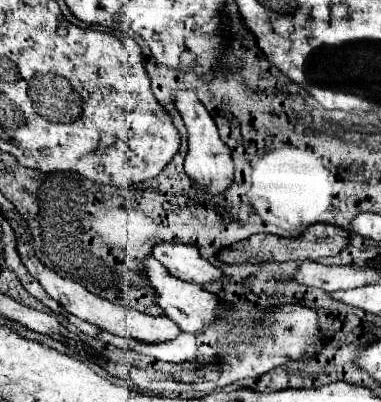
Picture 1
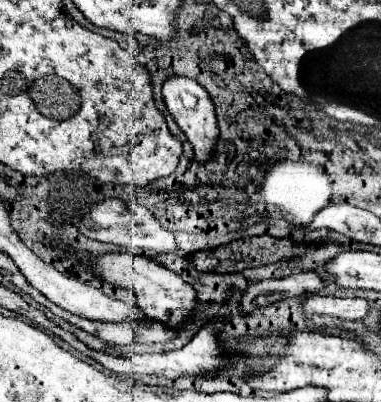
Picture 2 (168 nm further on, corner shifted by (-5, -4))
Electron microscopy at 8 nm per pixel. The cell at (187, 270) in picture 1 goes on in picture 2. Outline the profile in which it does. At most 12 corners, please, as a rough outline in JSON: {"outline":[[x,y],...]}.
{"outline":[[105,198],[79,232],[151,254],[177,252],[145,206]]}

